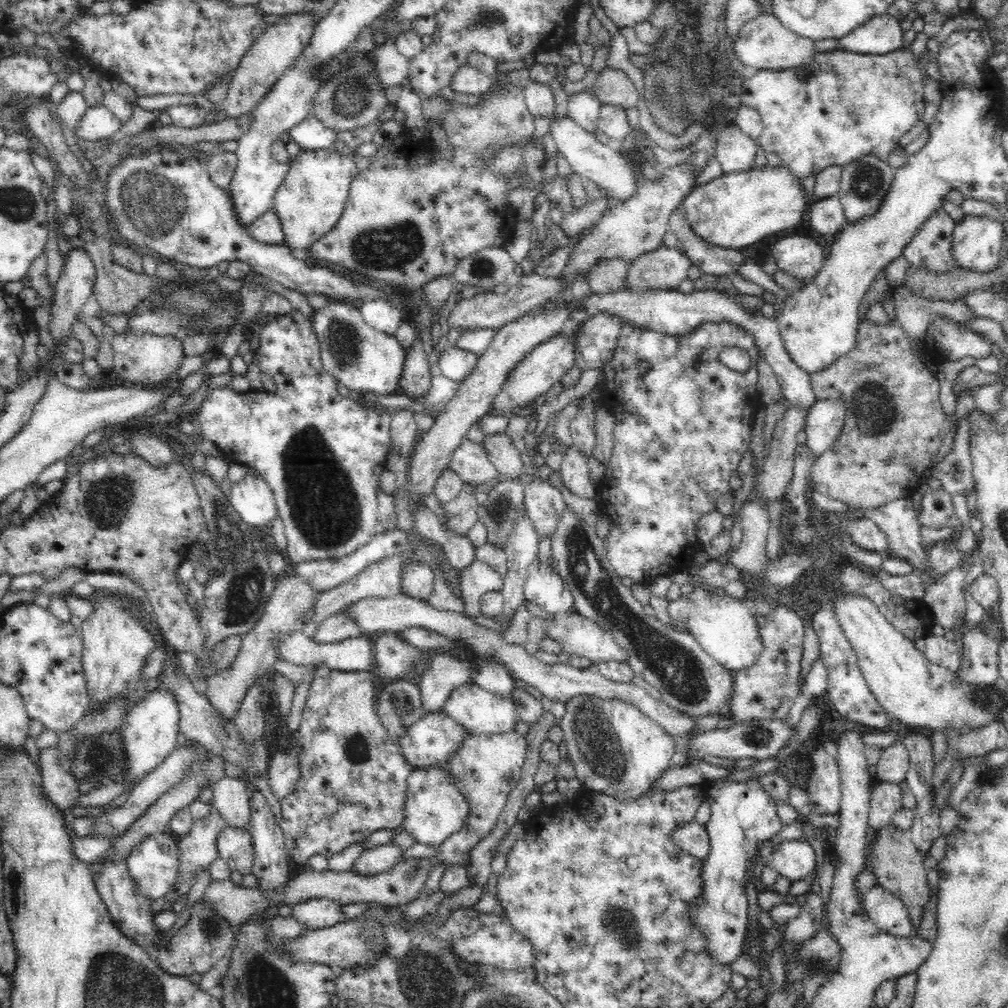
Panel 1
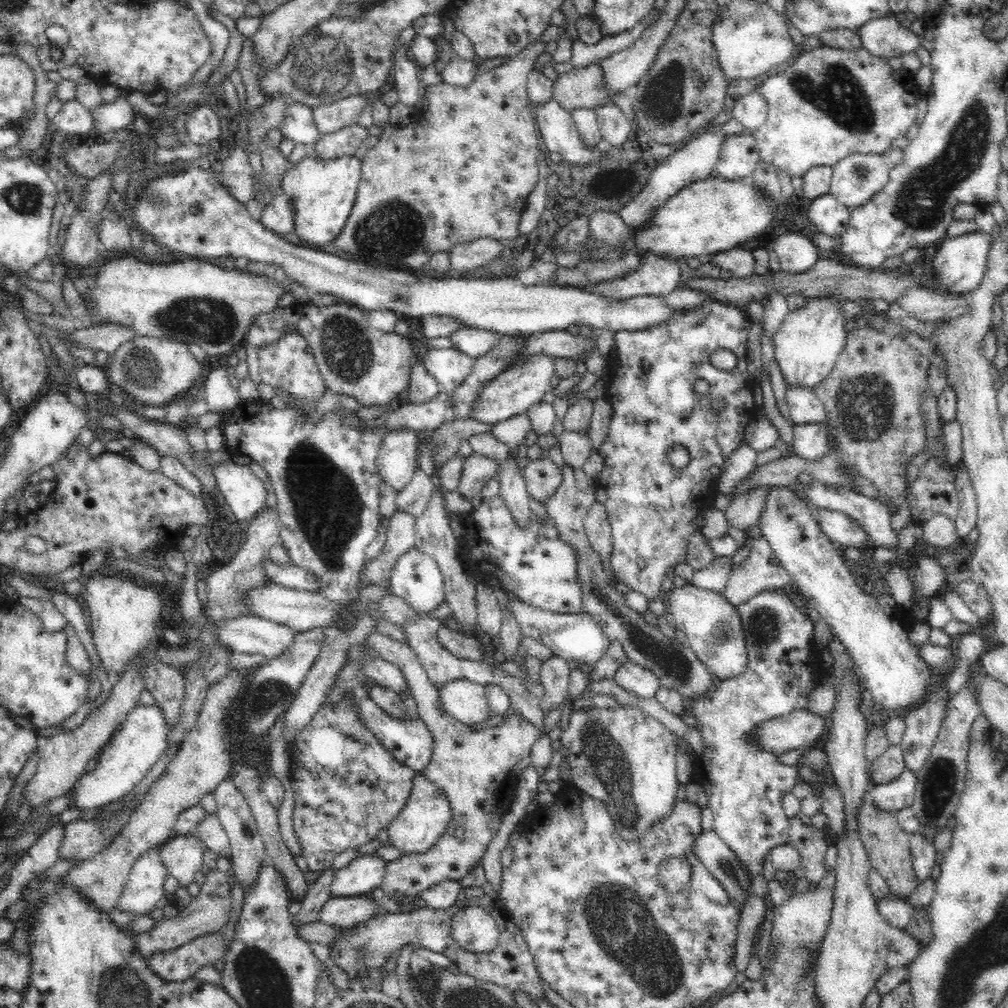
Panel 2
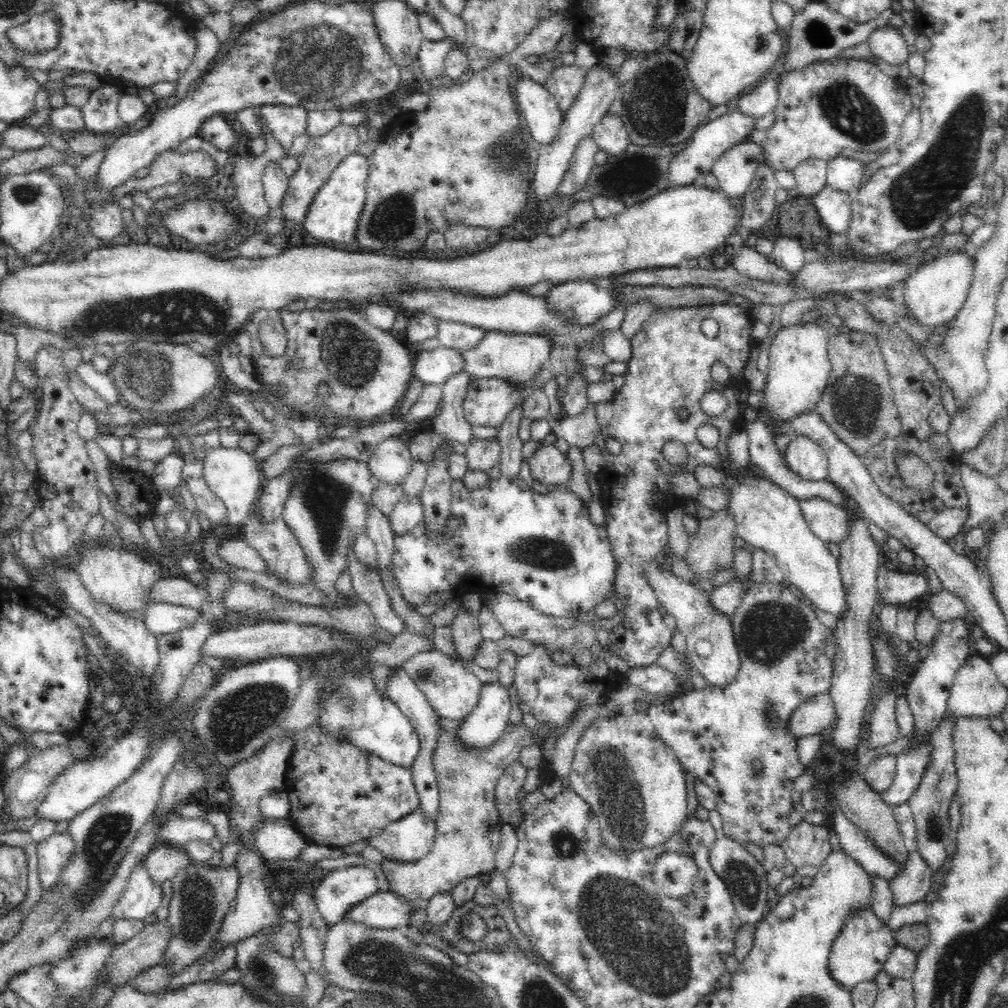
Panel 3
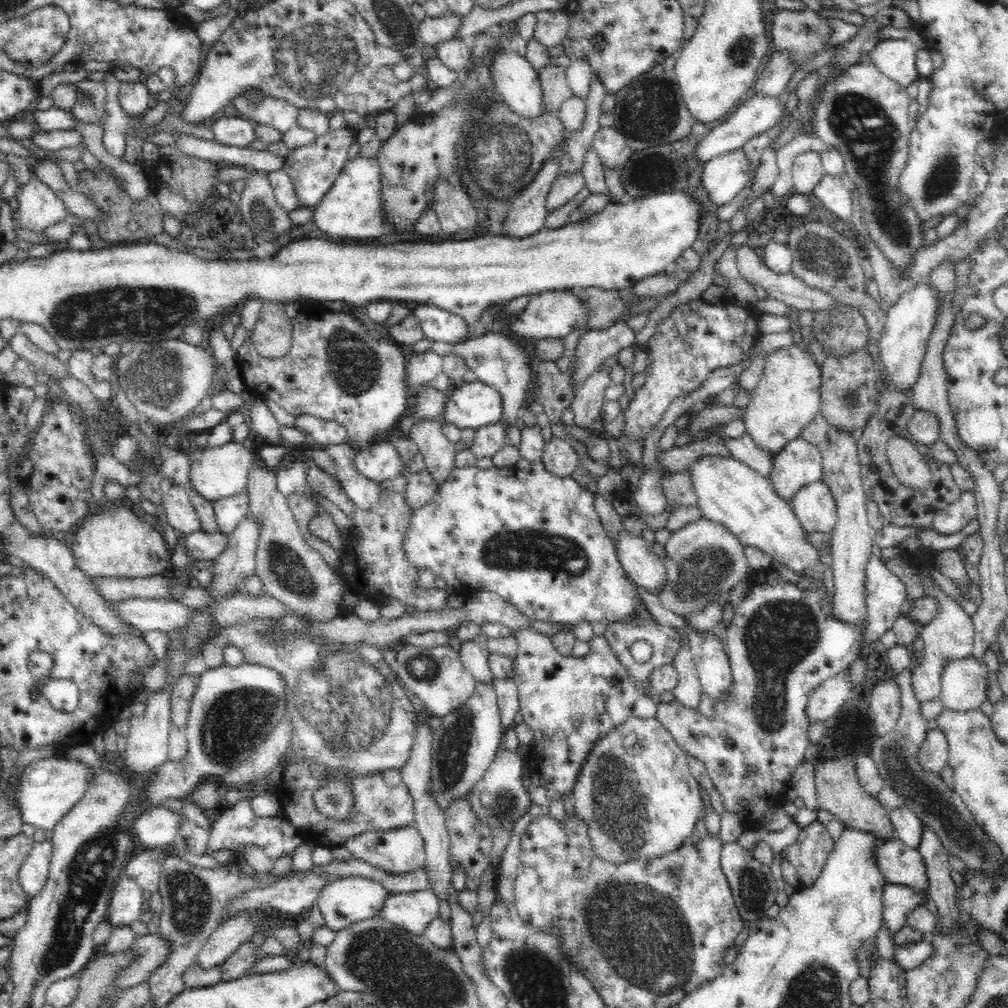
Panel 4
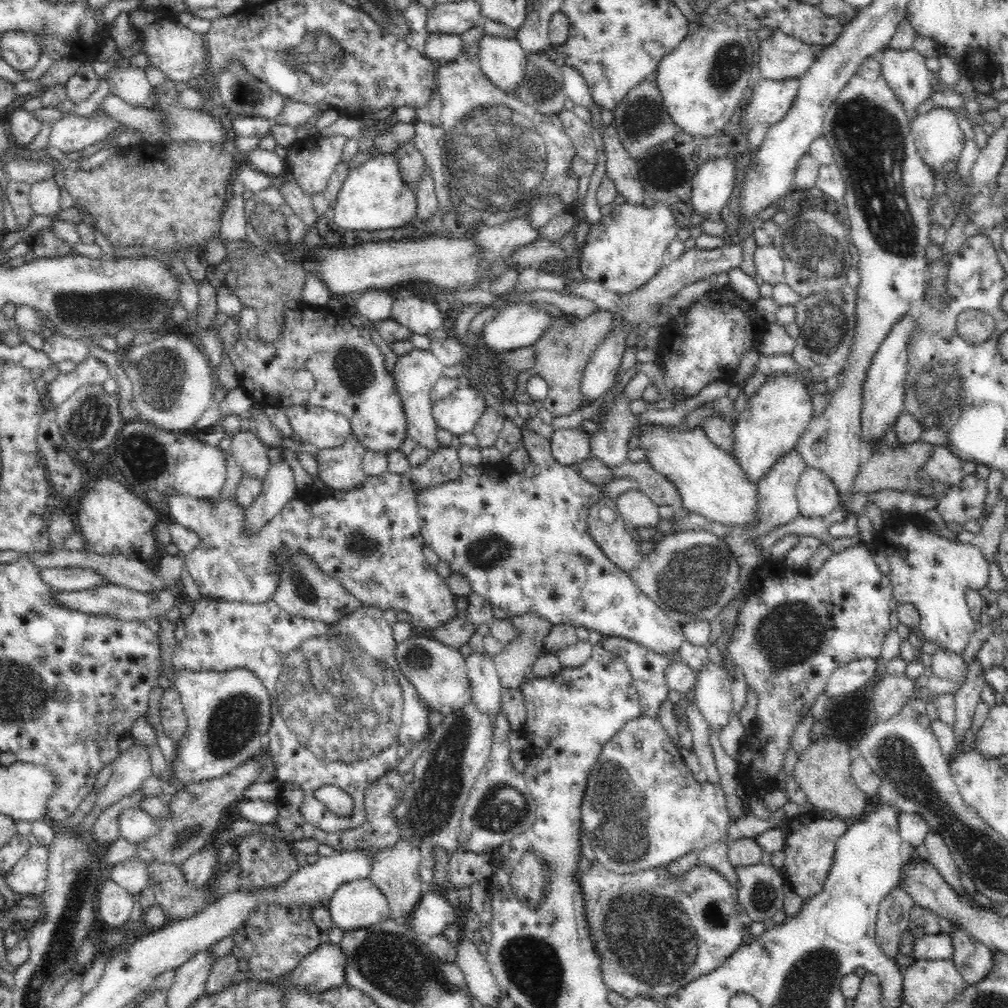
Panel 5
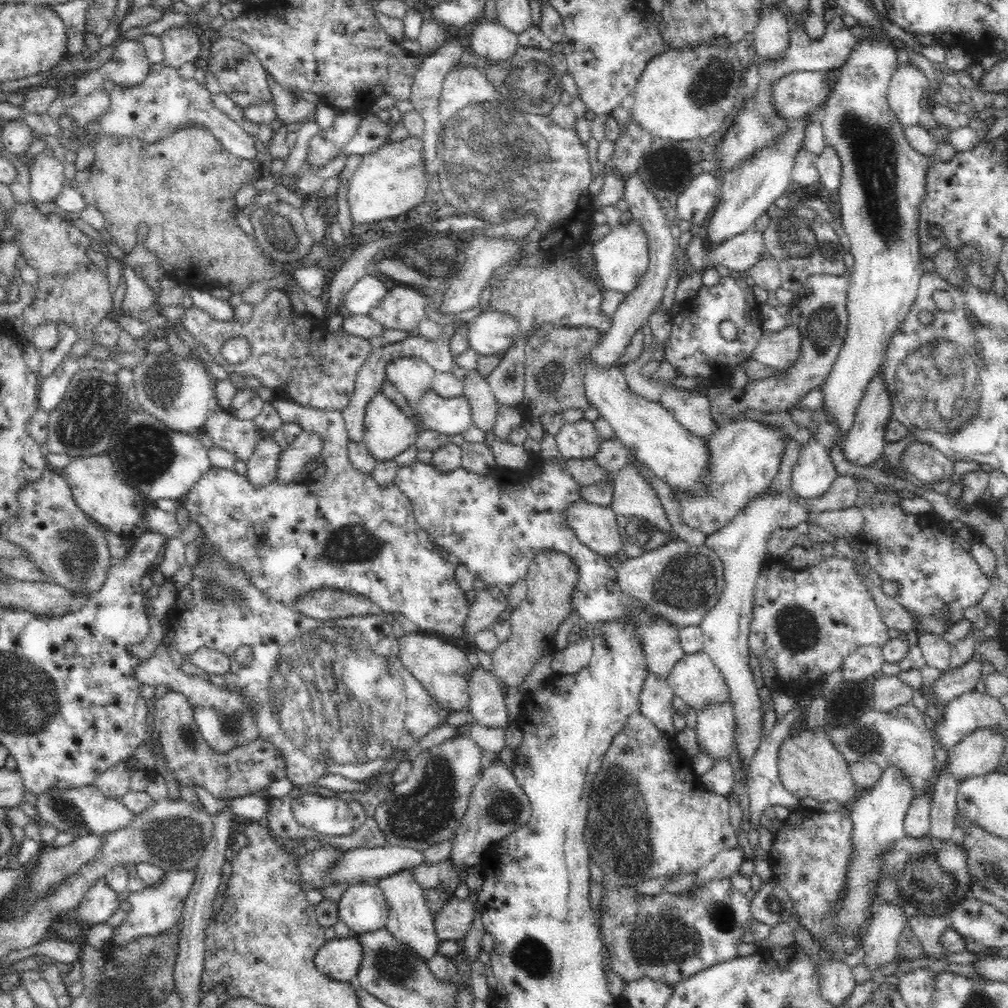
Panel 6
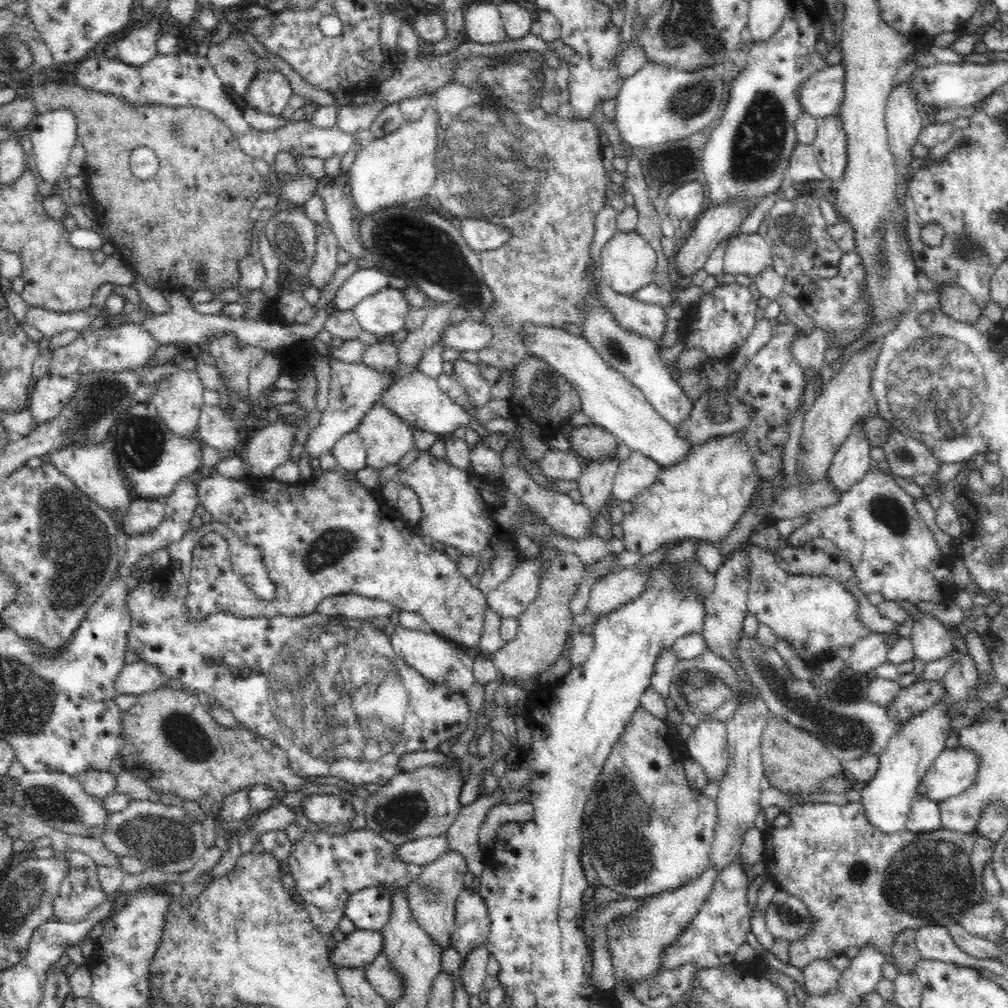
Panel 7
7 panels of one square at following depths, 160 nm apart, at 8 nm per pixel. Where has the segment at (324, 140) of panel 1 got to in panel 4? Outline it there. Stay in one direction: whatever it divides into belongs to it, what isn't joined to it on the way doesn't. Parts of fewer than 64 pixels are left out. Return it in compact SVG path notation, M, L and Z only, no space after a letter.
M252 89L234 100L233 107L238 115L250 122L273 126L280 134L297 125L298 112L284 100L264 95L260 89Z

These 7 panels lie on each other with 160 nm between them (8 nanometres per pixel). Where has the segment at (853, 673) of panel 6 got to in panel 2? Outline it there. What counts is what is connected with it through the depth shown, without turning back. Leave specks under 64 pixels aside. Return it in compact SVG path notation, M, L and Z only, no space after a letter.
M806 709L793 710L788 714L771 718L759 725L756 731L746 733L748 741L752 741L758 751L764 749L768 753L780 754L794 749L811 748L816 745L818 738L822 732L826 732L829 726L829 717L822 717L822 715L814 715Z

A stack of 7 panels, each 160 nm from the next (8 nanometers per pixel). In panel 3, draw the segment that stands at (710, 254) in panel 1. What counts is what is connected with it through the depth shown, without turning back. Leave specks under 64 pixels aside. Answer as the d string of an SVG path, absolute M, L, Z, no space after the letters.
M743 246L740 252L734 256L730 264L742 276L765 280L780 284L792 280L792 273L779 267L776 263L768 261L768 258L759 254L756 249Z

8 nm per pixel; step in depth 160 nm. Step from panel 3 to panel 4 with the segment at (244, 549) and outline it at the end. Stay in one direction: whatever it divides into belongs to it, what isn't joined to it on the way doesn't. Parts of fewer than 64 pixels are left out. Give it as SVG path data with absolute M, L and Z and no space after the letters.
M198 530L182 537L188 554L194 560L214 560L227 549L229 541L228 535L220 531L207 534Z

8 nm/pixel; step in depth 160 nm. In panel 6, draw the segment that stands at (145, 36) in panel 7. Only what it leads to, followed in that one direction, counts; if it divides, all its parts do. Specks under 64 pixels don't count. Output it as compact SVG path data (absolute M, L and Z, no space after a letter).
M138 39L122 42L103 67L113 86L124 89L142 84L151 69L144 46Z

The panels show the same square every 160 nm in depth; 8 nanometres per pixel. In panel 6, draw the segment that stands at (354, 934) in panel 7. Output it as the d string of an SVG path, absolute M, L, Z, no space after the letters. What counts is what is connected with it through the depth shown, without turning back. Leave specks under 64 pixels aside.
M353 934L348 938L335 938L318 950L316 969L329 980L349 982L356 976L362 962L362 946Z

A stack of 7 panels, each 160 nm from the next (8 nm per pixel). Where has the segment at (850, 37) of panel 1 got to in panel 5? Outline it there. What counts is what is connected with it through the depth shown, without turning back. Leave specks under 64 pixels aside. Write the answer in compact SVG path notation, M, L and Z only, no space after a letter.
M884 48L878 54L878 61L882 76L912 120L917 116L917 106L932 96L932 73L925 65L925 57L914 49Z

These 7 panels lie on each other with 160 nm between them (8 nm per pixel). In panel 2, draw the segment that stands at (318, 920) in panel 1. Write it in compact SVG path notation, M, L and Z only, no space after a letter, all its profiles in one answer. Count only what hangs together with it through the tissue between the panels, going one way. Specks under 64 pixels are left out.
M330 896L322 904L318 912L318 919L332 928L346 930L352 929L361 921L368 921L378 910L374 897Z

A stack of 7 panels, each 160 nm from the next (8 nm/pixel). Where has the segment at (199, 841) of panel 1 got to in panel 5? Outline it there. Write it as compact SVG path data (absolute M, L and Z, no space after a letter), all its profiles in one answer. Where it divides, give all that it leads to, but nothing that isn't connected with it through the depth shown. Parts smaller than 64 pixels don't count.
M137 856L109 867L108 876L123 886L132 895L140 894L149 886L149 872L146 862Z

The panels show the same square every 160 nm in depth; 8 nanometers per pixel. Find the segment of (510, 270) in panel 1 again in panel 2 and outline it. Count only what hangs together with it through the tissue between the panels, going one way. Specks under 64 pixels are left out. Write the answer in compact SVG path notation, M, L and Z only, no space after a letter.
M477 238L469 243L454 246L449 254L451 269L458 275L486 268L486 266L494 264L496 259L502 258L504 248L499 240Z

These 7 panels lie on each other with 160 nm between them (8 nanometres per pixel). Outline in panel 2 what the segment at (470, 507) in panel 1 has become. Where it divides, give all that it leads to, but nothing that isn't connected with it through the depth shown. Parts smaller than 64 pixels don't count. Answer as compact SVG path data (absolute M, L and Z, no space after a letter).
M472 453L463 462L463 474L457 491L471 503L473 498L479 497L484 486L488 485L488 482L496 476L498 471L499 466L496 461Z

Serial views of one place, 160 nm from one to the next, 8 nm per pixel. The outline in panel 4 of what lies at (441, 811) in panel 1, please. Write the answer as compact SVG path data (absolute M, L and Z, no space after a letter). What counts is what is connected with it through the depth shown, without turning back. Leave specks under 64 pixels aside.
M414 824L384 830L384 832L368 831L348 839L343 845L352 852L354 859L369 862L372 866L381 868L390 874L406 874L417 868L422 868L425 866L427 857L424 839Z

